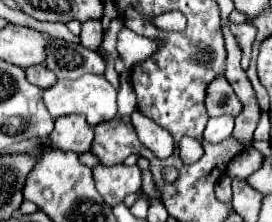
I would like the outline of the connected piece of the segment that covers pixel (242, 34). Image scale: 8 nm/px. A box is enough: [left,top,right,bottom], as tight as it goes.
[230,24,256,70]

